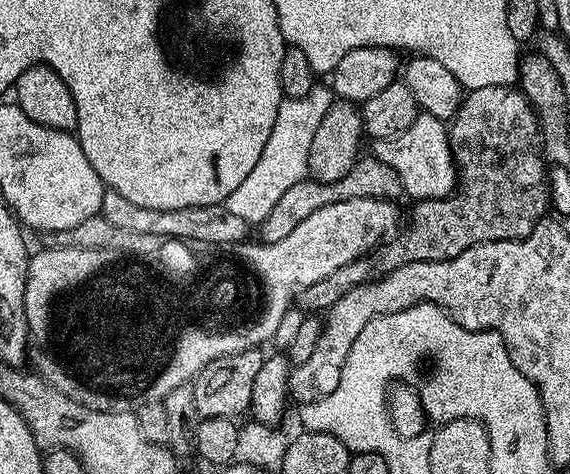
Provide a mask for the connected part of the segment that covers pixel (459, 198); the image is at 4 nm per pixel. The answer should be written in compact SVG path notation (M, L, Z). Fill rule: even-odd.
M501 82L494 86L471 89L461 99L460 108L450 121L448 140L452 143L452 159L458 169L458 183L452 195L445 196L443 200L415 201L411 205L412 213L409 216L407 213L403 231L385 240L379 248L373 248L367 256L361 256L359 260L346 266L338 266L338 270L334 270L334 274L330 274L325 280L302 289L298 296L301 309L311 313L310 311L316 312L319 308L332 308L334 302L338 302L338 298L342 298L342 294L346 294L351 288L378 280L403 264L423 260L452 260L462 254L462 250L470 250L470 246L499 240L523 240L545 219L544 211L548 208L548 176L544 173L546 161L542 151L540 117L519 87L507 88L506 84Z

